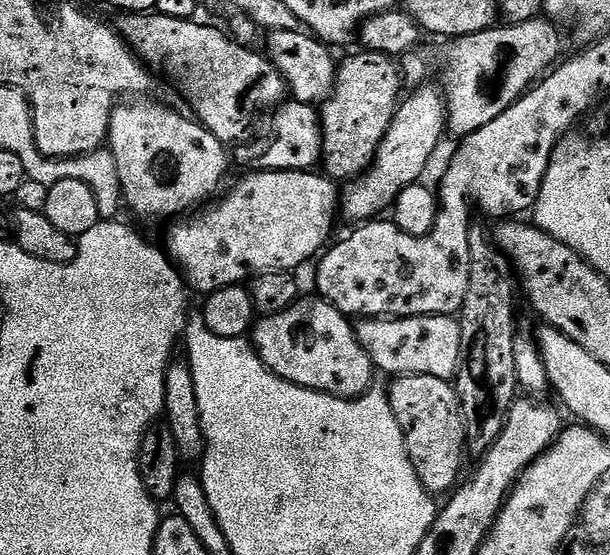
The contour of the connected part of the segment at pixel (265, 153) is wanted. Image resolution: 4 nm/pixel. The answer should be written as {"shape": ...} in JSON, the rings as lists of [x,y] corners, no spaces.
{"shape":[[[285,100],[280,103],[276,114],[276,126],[280,129],[280,138],[264,138],[257,146],[240,144],[234,150],[234,162],[240,166],[248,166],[249,171],[257,170],[306,170],[311,171],[319,167],[322,162],[324,152],[324,137],[320,131],[320,115],[315,105],[307,102],[297,102],[295,100]]]}

